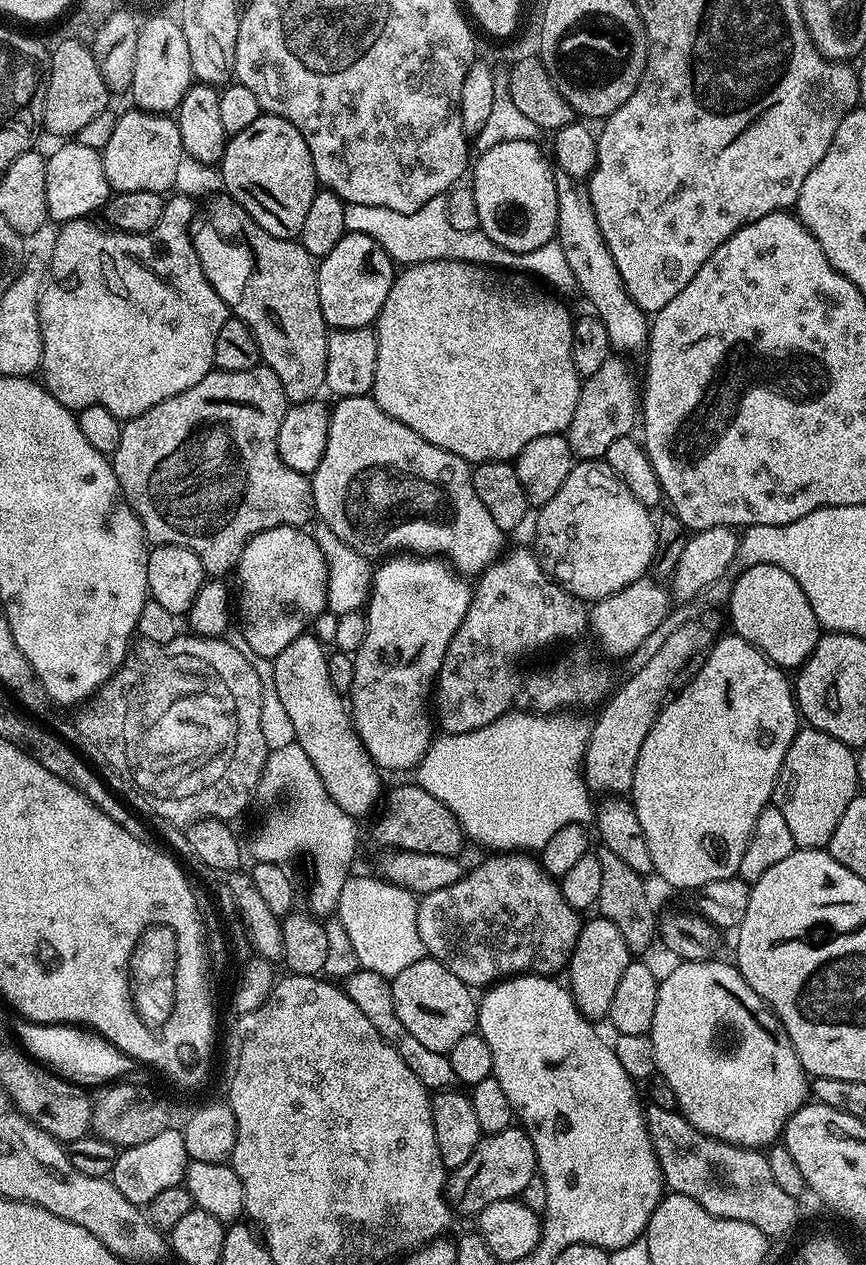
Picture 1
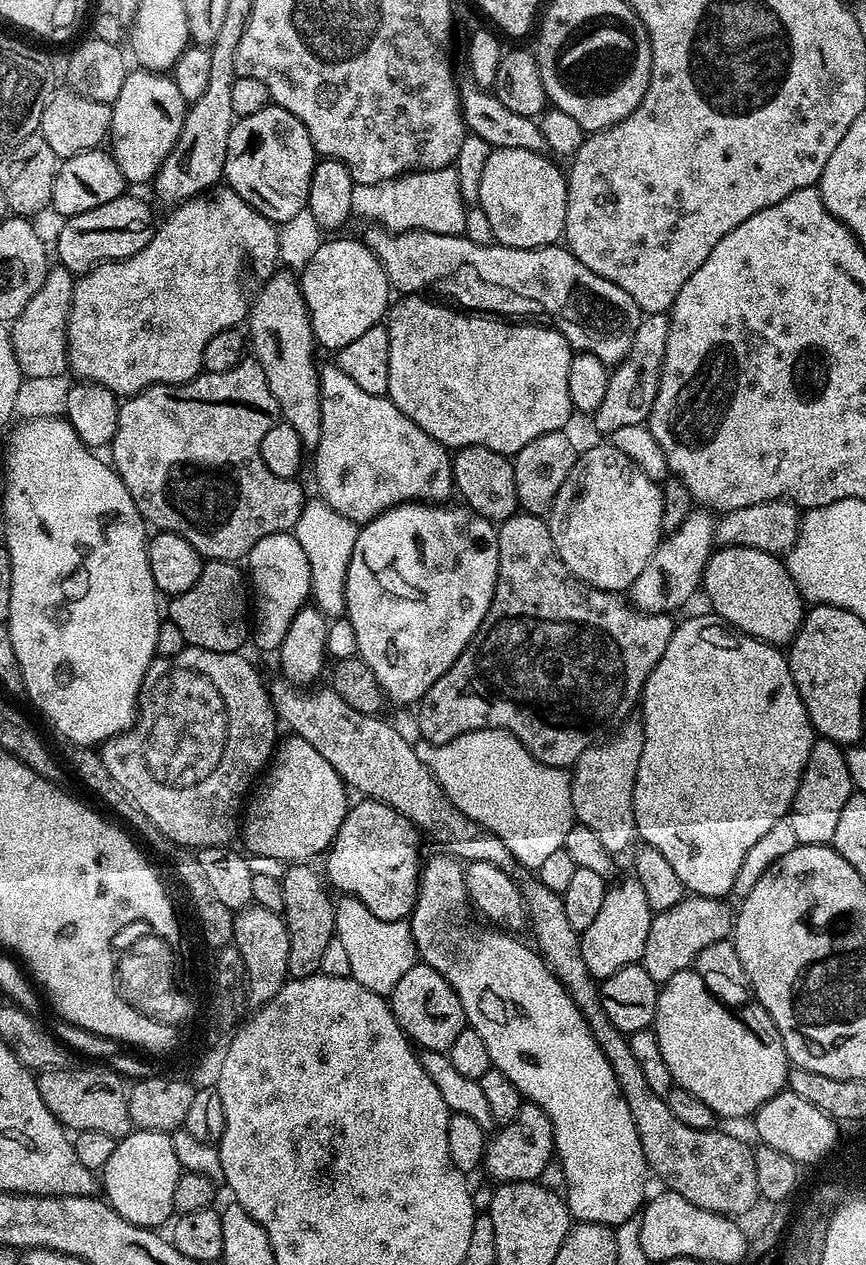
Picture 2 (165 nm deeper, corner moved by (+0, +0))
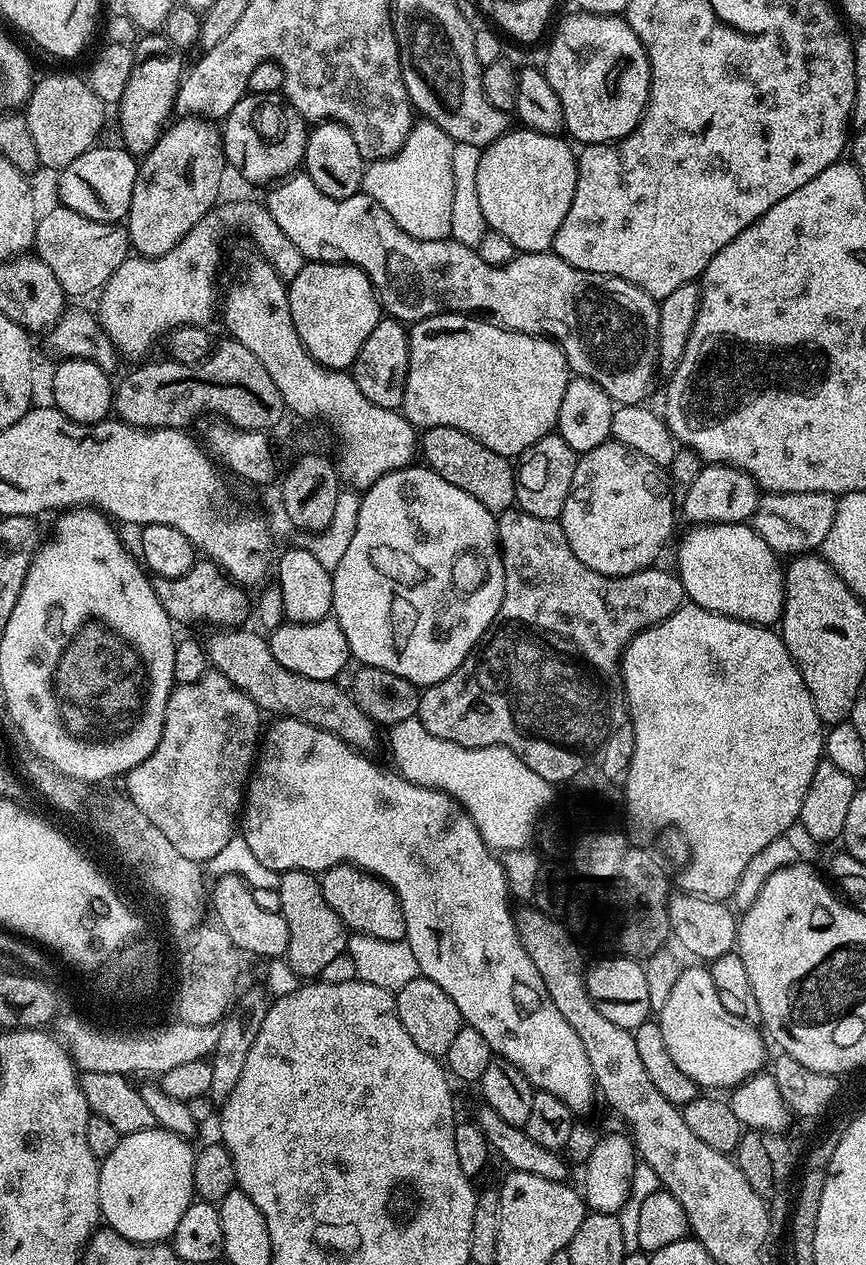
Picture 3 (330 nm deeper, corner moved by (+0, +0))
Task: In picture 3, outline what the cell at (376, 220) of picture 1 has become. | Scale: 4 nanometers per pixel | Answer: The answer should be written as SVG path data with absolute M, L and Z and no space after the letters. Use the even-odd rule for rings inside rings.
M420 122L393 156L371 161L360 183L363 195L374 198L406 234L419 240L451 237L451 203L454 197L453 140L436 124Z

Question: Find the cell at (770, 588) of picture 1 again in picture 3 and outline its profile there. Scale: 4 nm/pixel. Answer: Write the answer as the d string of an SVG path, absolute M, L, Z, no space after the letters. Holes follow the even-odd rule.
M747 523L708 524L696 526L692 533L680 544L676 560L680 563L678 575L684 587L685 597L699 608L729 616L735 620L745 620L747 624L779 625L784 615L784 568L777 553Z

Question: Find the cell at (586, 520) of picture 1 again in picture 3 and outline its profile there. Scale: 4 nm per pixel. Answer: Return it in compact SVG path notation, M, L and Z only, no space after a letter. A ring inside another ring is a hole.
M614 439L583 453L577 459L572 489L558 521L566 534L566 542L570 542L570 550L574 550L574 558L603 576L629 576L655 565L656 555L663 550L672 532L671 491L669 477L658 465Z

